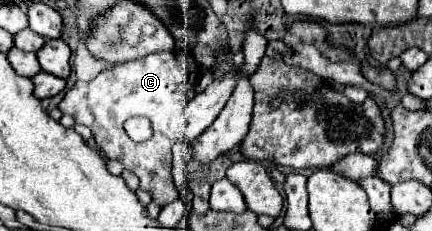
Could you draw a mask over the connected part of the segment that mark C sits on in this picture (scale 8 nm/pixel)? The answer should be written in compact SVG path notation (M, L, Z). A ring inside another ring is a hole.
M187 51L151 53L137 61L113 65L101 71L89 83L77 81L75 87L65 93L59 109L65 115L71 115L77 123L87 125L95 137L97 149L107 159L121 161L125 169L133 171L139 177L141 189L147 189L147 193L153 195L153 201L159 201L159 205L167 205L175 201L175 185L171 179L173 139L169 135L169 125L193 97L193 73L197 73L197 63ZM135 115L149 117L153 125L153 137L145 143L131 141L123 129L127 117Z

